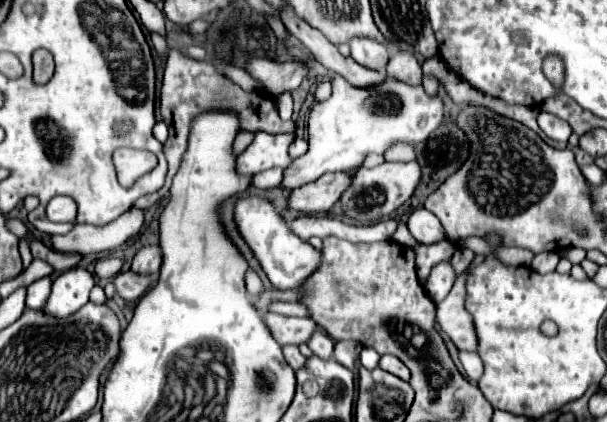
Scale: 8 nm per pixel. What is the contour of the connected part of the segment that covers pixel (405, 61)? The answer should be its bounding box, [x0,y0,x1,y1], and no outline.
[388,52,422,84]

